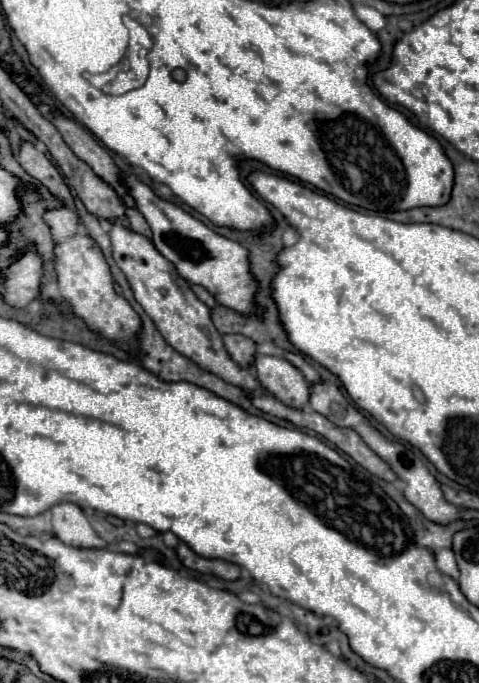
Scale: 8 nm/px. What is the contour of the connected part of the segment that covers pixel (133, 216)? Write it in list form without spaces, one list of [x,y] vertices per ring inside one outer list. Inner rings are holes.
[[[126,208],[126,214],[128,214],[128,218],[130,218],[130,226],[135,232],[148,237],[152,236],[149,225],[147,224],[144,216],[140,214],[140,212],[136,212],[136,210],[130,210],[130,208]]]

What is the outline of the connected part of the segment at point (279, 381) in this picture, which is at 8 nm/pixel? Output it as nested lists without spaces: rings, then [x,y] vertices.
[[[258,354],[254,356],[254,366],[256,366],[256,376],[262,382],[262,386],[272,396],[282,400],[286,406],[302,408],[308,404],[310,386],[306,378],[302,376],[302,372],[294,368],[288,360]]]

